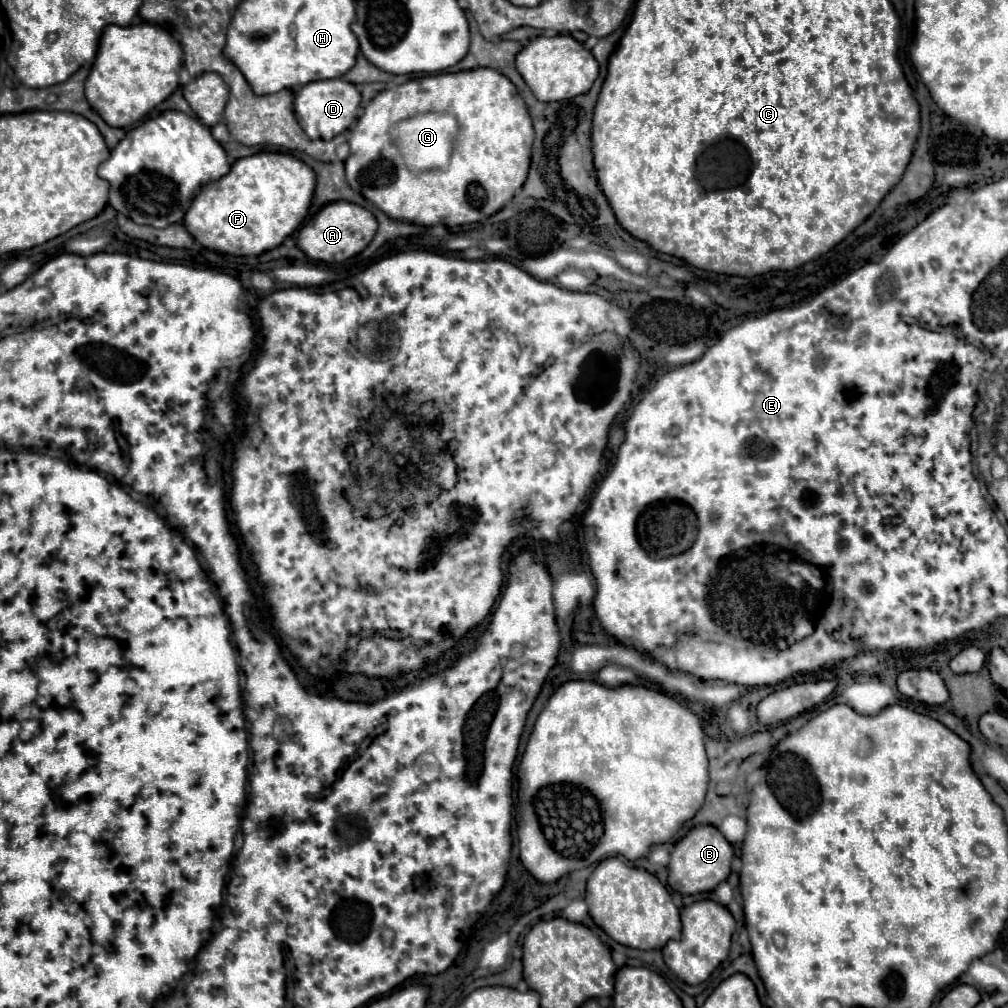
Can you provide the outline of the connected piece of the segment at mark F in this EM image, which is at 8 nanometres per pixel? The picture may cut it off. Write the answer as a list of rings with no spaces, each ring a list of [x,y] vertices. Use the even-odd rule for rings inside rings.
[[[256,153],[238,159],[230,173],[202,187],[184,225],[206,249],[230,255],[260,255],[278,247],[304,221],[316,185],[314,171],[286,153]]]

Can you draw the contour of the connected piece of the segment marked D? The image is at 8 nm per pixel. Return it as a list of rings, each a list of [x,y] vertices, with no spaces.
[[[324,79],[324,81],[312,81],[298,89],[294,111],[300,127],[306,131],[310,139],[332,139],[338,133],[346,131],[350,123],[356,119],[356,111],[360,107],[360,93],[358,89],[344,81],[344,79]]]

